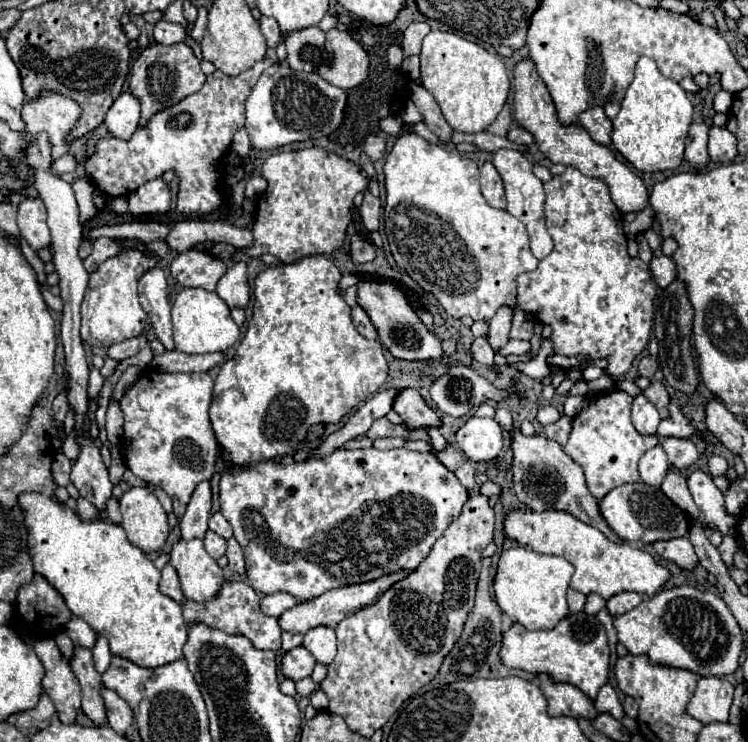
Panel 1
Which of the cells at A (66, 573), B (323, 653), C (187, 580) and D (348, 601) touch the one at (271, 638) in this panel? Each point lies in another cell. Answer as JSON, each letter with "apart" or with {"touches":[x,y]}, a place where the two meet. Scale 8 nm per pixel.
{"A":{"touches":[183,617]},"B":"apart","C":{"touches":[206,600]},"D":{"touches":[279,625]}}

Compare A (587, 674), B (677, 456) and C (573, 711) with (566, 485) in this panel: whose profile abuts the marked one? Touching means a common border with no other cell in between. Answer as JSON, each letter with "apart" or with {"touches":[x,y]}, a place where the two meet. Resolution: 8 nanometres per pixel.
{"A":"apart","B":"apart","C":"apart"}

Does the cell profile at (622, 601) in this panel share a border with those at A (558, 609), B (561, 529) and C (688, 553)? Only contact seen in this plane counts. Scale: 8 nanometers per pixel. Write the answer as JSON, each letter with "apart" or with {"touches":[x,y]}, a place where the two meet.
{"A":"apart","B":{"touches":[627,590]},"C":"apart"}

